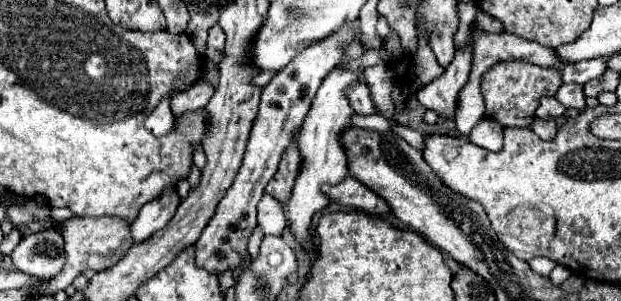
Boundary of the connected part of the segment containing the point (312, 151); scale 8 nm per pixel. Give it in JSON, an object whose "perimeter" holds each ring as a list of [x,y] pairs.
{"perimeter":[[[334,67],[334,71],[330,71],[324,77],[324,81],[312,101],[312,107],[300,127],[298,147],[302,153],[302,169],[296,179],[292,197],[288,201],[288,225],[290,225],[292,233],[296,235],[296,239],[304,245],[308,243],[308,237],[310,237],[308,229],[310,229],[314,213],[322,211],[326,205],[330,205],[330,201],[320,191],[322,183],[338,183],[348,175],[346,151],[342,149],[340,135],[350,125],[350,117],[354,115],[354,111],[348,105],[348,99],[344,97],[344,89],[348,85],[356,83],[360,79],[360,75],[362,75],[362,71],[344,71],[344,69]]]}

